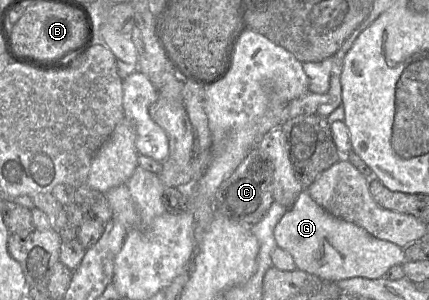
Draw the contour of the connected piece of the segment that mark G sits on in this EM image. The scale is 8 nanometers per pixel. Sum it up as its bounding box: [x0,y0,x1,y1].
[274,191,406,282]

